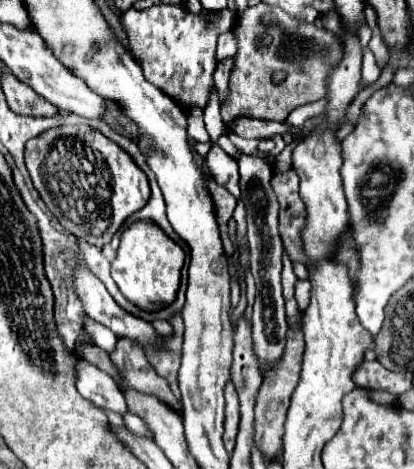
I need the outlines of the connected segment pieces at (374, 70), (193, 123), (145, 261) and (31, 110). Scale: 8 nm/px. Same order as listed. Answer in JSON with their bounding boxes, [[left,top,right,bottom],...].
[[362,47,380,85],[188,108,210,143],[112,221,184,311],[2,73,58,117]]

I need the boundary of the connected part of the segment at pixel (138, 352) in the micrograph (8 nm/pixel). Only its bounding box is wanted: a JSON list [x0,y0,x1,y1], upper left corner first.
[110,339,182,415]

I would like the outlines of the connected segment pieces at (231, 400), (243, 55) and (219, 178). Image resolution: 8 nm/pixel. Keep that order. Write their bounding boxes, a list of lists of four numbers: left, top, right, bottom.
[[222,381,240,453],[222,3,342,123],[206,143,240,201]]

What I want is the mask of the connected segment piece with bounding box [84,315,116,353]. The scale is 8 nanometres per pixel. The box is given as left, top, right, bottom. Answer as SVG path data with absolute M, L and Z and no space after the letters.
M84 315L84 329L92 335L94 343L104 349L106 353L112 353L114 347L116 347L116 337L114 333L110 333L104 325L98 325L94 319L90 319L88 315Z

